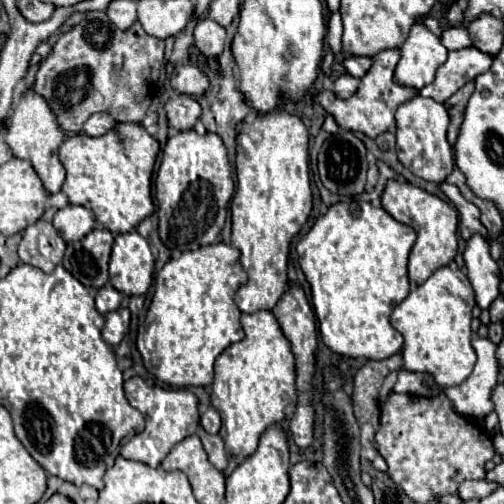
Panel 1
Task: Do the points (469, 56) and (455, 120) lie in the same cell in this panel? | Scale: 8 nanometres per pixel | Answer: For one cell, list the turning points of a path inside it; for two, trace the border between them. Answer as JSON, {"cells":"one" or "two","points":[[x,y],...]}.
{"cells":"two","points":[[444,104],[452,95],[456,94],[456,91],[464,87],[466,83],[474,82]]}

